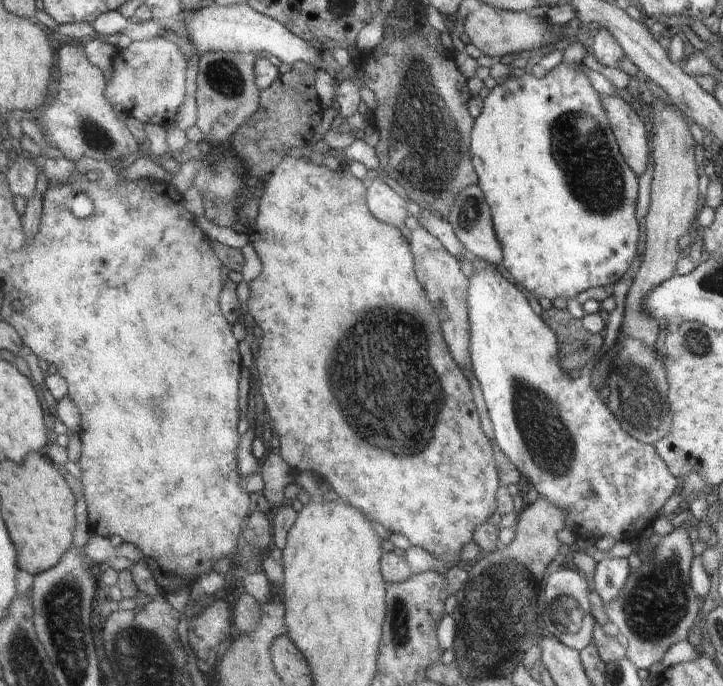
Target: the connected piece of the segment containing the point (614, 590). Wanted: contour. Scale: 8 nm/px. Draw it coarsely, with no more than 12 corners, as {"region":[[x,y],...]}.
{"region":[[626,558],[597,562],[594,590],[604,603],[623,591]]}

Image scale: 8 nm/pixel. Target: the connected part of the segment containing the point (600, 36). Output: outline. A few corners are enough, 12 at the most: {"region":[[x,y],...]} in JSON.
{"region":[[604,27],[589,34],[590,53],[604,66],[625,58],[620,43]]}

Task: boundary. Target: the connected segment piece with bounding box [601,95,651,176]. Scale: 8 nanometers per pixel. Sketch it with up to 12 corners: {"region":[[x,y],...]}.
{"region":[[602,95],[622,156],[640,176],[651,152],[636,111],[620,97]]}

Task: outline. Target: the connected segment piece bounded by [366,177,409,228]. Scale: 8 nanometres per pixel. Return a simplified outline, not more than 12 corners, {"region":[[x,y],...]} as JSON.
{"region":[[379,177],[366,184],[370,212],[398,228],[405,198]]}

